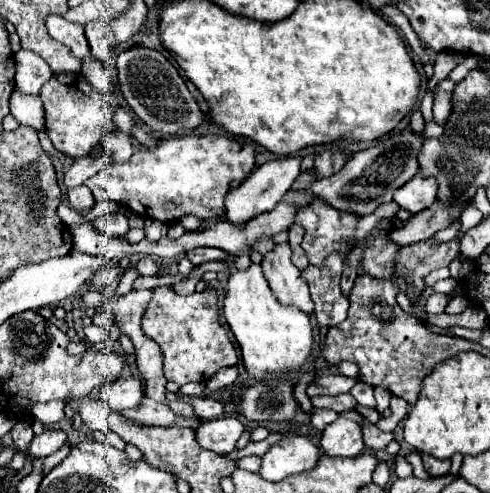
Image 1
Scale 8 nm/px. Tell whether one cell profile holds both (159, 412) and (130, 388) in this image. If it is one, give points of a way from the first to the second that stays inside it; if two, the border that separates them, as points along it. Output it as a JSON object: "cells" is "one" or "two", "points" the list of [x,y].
{"cells":"two","points":[[122,412],[131,408],[139,407],[140,401],[143,399],[143,396],[146,395]]}

